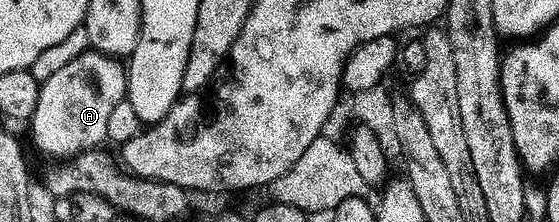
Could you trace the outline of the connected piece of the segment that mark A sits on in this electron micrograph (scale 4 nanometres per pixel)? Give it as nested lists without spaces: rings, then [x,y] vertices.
[[[97,52],[70,64],[66,72],[58,72],[54,80],[43,83],[37,111],[28,126],[30,150],[25,151],[23,169],[42,172],[84,154],[105,151],[115,137],[113,124],[118,104],[126,96],[124,74],[120,66]]]

